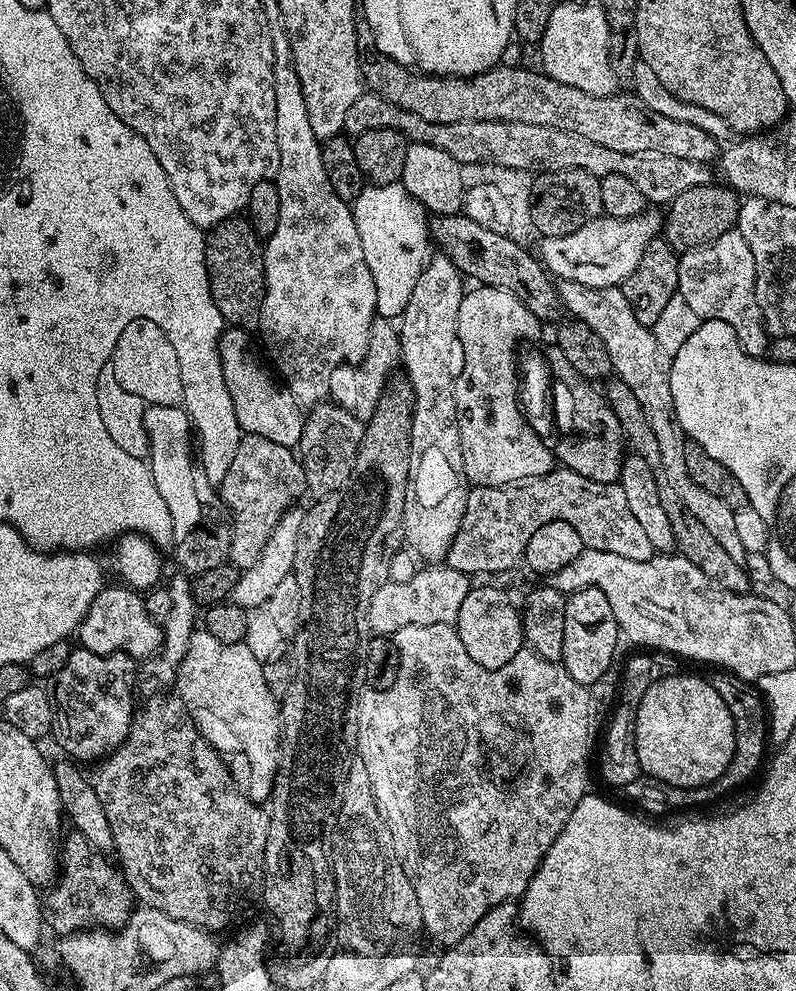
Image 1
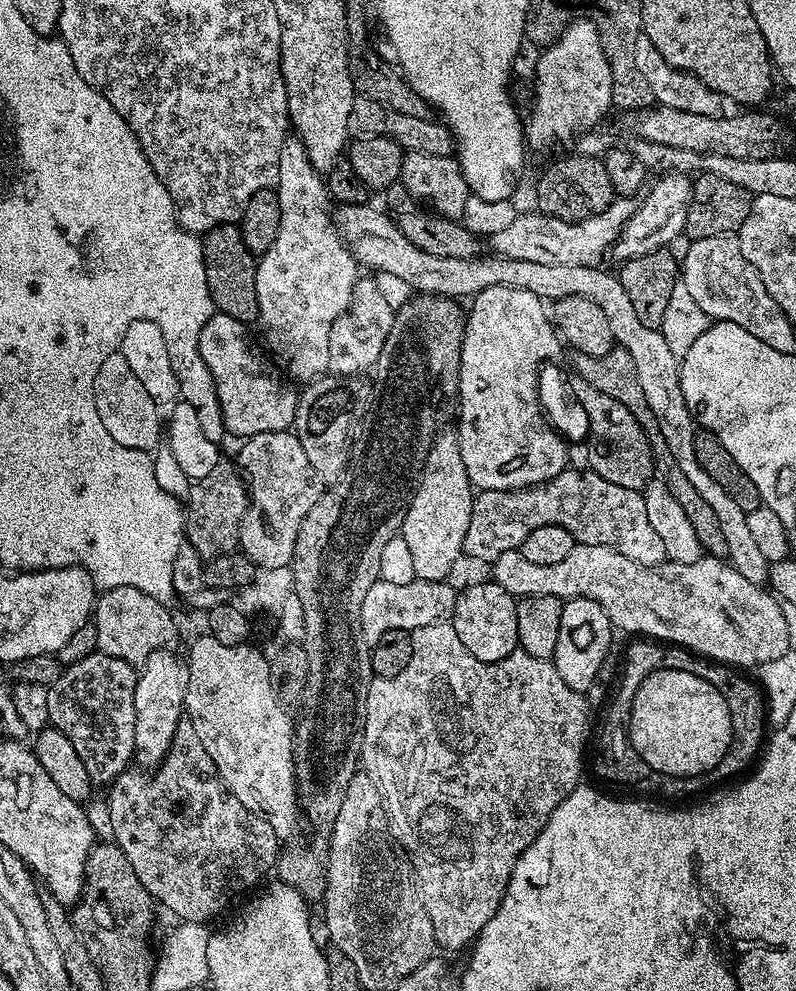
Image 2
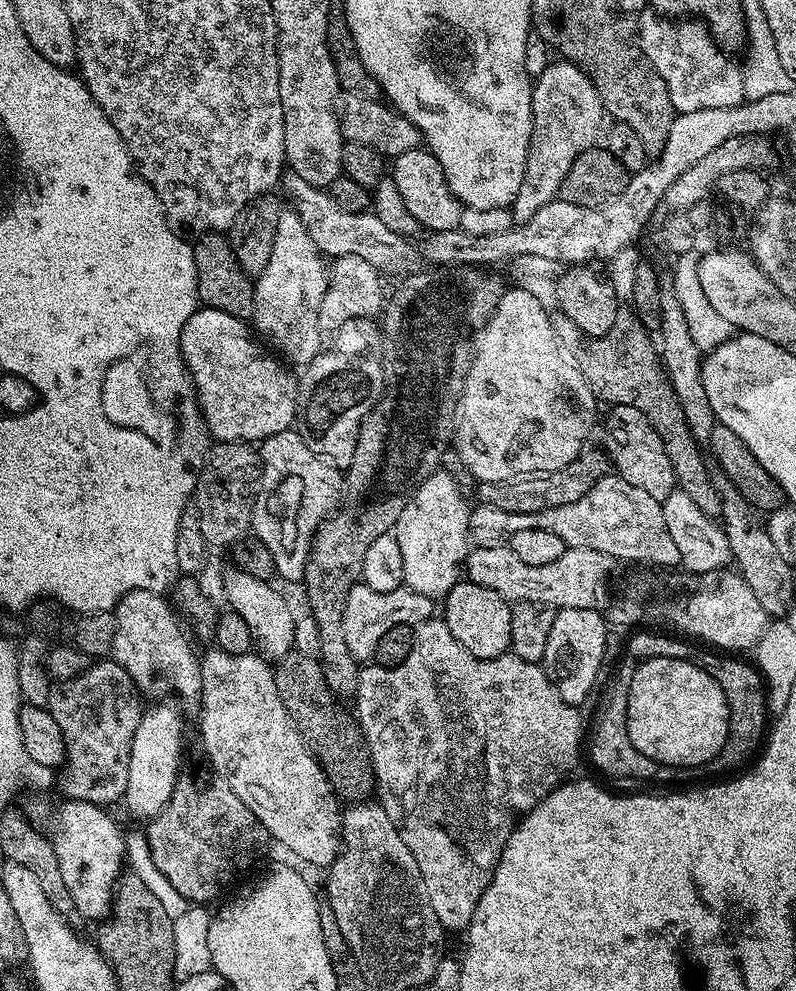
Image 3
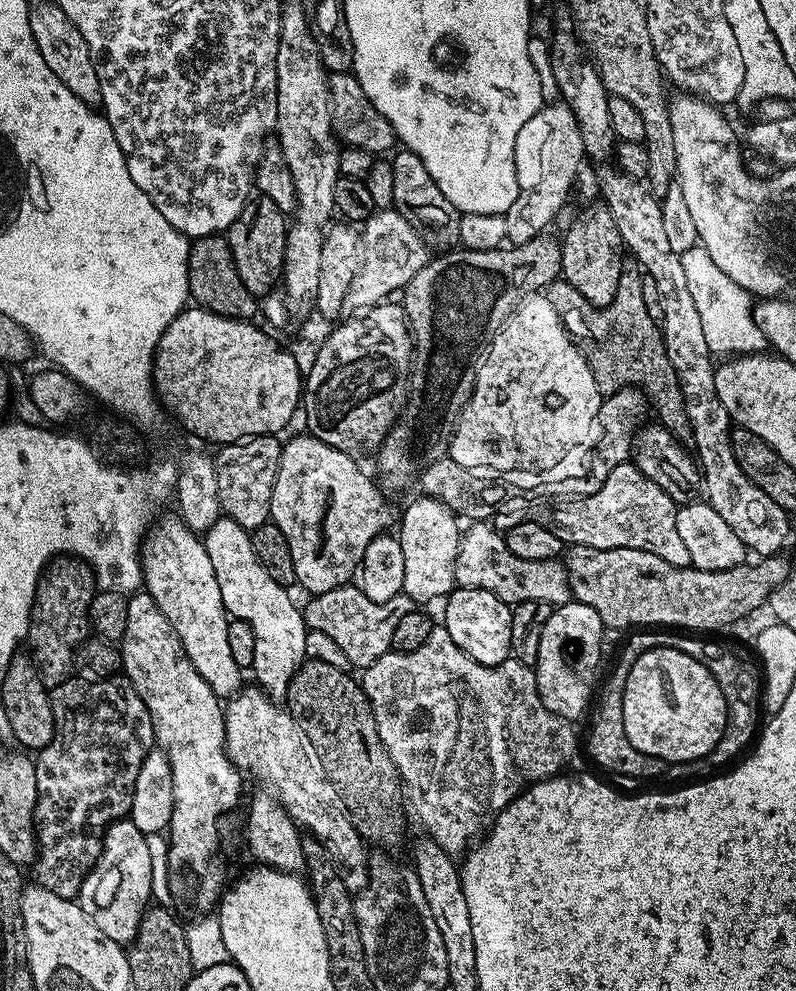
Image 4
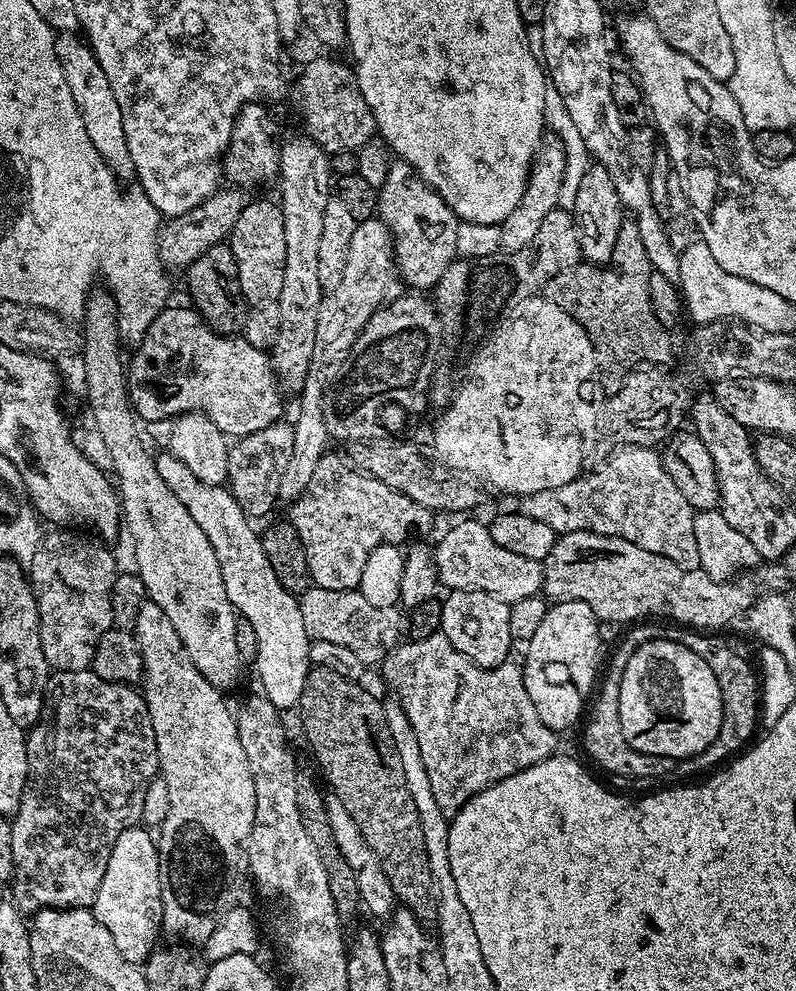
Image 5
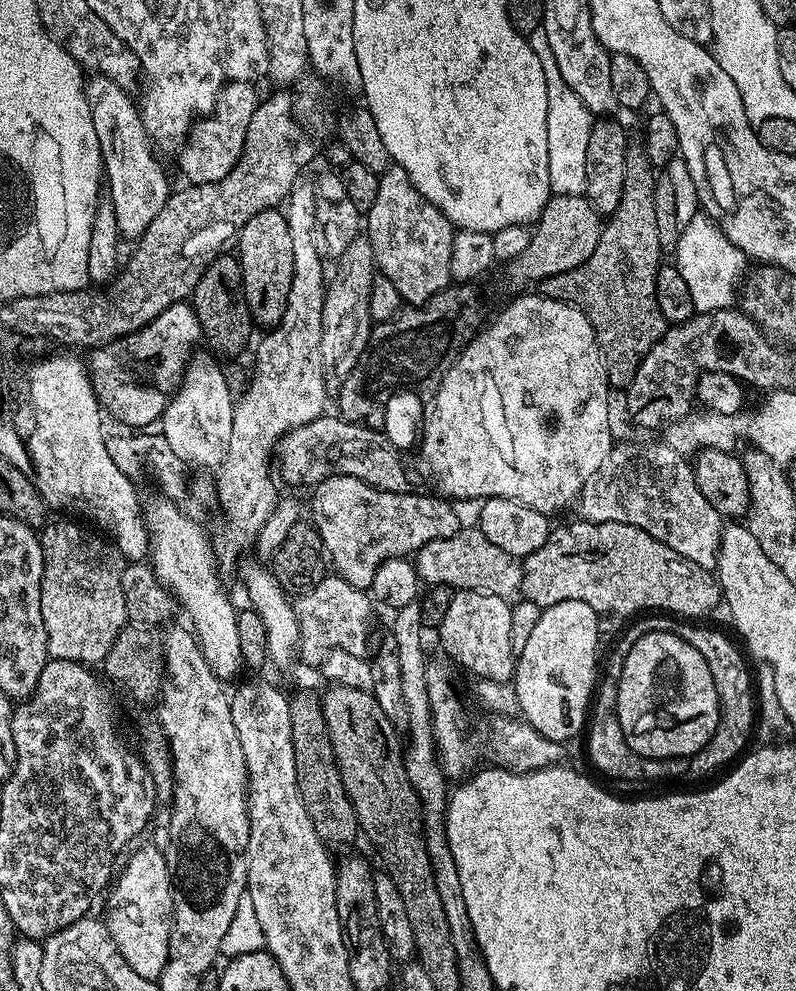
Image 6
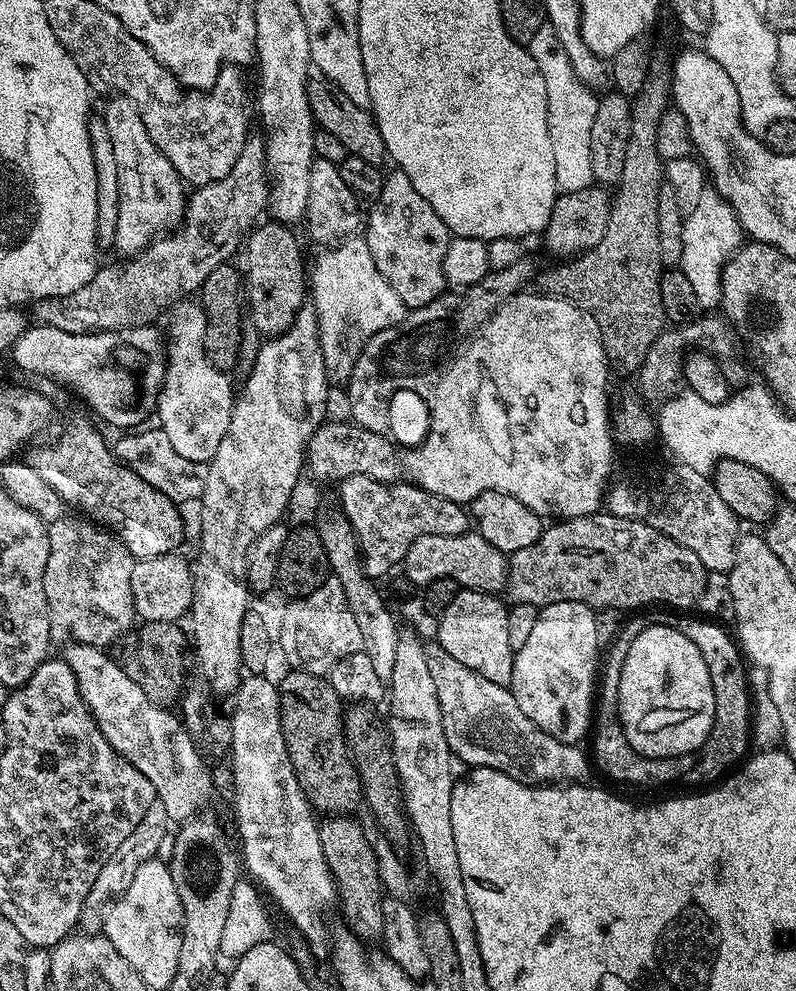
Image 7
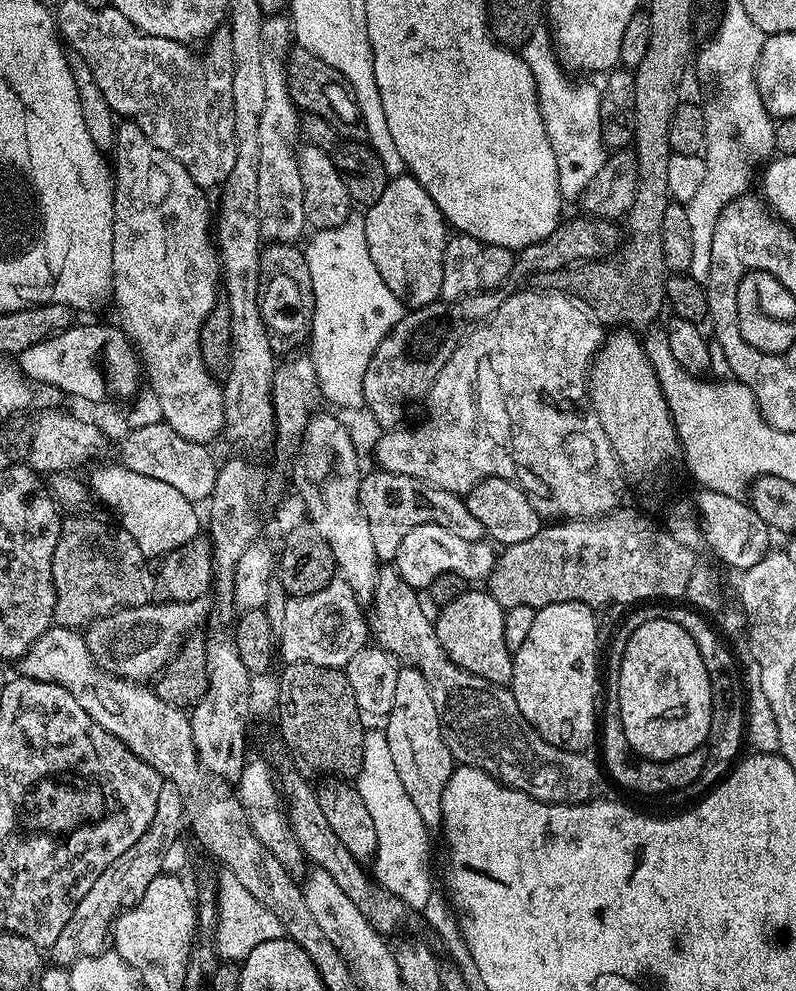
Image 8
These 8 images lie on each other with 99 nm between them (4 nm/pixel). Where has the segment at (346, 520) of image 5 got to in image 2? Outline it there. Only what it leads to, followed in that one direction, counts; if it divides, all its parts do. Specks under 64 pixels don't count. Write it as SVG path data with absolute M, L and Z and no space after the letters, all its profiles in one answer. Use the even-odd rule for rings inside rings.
M295 431L263 432L247 437L240 448L238 468L246 477L248 486L248 509L244 521L240 523L239 551L252 559L253 565L259 568L284 567L292 563L294 542L298 538L298 526L302 526L302 518L310 514L310 506L318 502L322 491L322 477L310 466L310 458L306 458L306 450L302 450L302 442L298 442Z

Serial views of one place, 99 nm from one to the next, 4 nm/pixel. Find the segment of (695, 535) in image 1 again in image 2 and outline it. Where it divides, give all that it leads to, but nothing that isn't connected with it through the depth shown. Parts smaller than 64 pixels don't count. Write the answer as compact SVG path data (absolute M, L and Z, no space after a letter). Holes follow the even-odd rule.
M613 346L604 356L591 356L578 352L571 358L573 366L576 367L575 375L590 382L590 386L602 390L602 394L610 394L610 398L622 402L622 406L626 406L626 410L630 410L630 414L634 414L634 418L638 418L642 430L648 435L655 475L663 480L672 497L678 501L678 506L682 506L686 518L690 518L690 526L694 526L694 534L698 534L701 549L710 556L727 557L726 534L722 534L722 526L718 522L718 517L714 515L714 510L707 505L704 498L698 498L698 490L694 490L694 486L690 486L686 474L682 474L678 462L674 462L674 454L670 454L670 446L666 446L666 438L662 438L662 434L658 430L658 422L654 418L650 406L646 406L646 394L642 394L642 386L638 383L638 374L634 370L634 358L630 358L628 351L619 346Z

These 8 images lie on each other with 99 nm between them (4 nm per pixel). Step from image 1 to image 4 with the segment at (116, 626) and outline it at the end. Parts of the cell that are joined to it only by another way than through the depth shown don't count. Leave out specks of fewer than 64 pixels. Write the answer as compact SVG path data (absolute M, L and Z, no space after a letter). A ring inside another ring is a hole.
M137 590L131 593L127 597L127 601L126 630L124 631L124 636L118 642L122 672L123 675L128 677L128 681L134 686L134 690L138 690L142 702L146 702L146 710L150 714L152 729L156 735L155 743L158 745L159 751L164 752L168 756L170 770L172 771L172 781L174 782L174 814L170 818L166 829L166 837L168 836L168 892L182 907L196 912L192 914L208 914L219 905L222 893L226 888L226 883L224 884L224 864L222 861L216 860L216 851L220 848L220 819L240 800L240 779L242 779L242 773L240 769L235 768L232 764L232 760L228 757L228 752L224 748L224 711L222 709L222 700L216 696L214 690L206 684L201 674L198 674L198 671L191 665L190 658L187 657L186 650L183 649L178 634L175 633L174 628L166 620L162 611L159 610L158 603L154 602L154 598L145 590Z

